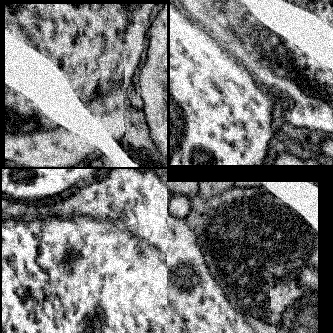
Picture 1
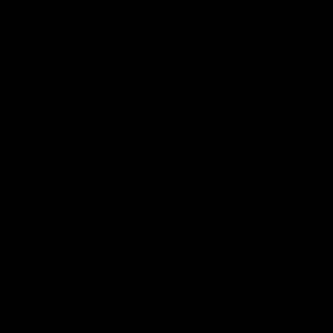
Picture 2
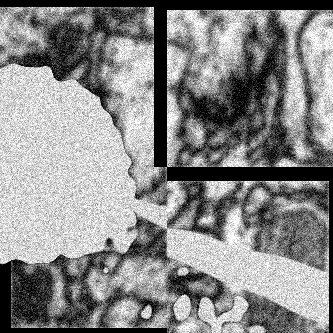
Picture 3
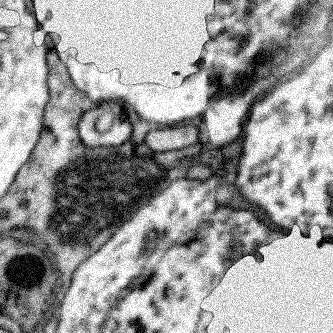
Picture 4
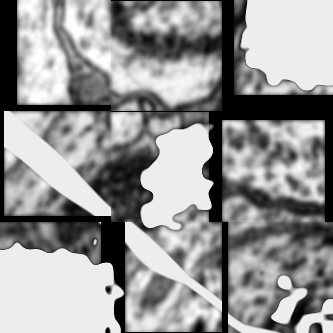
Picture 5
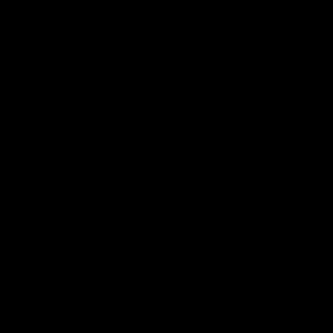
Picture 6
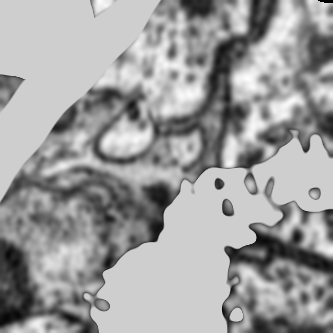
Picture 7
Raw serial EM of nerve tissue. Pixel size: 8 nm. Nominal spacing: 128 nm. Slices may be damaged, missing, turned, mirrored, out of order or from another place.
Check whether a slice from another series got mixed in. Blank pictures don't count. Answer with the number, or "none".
3

